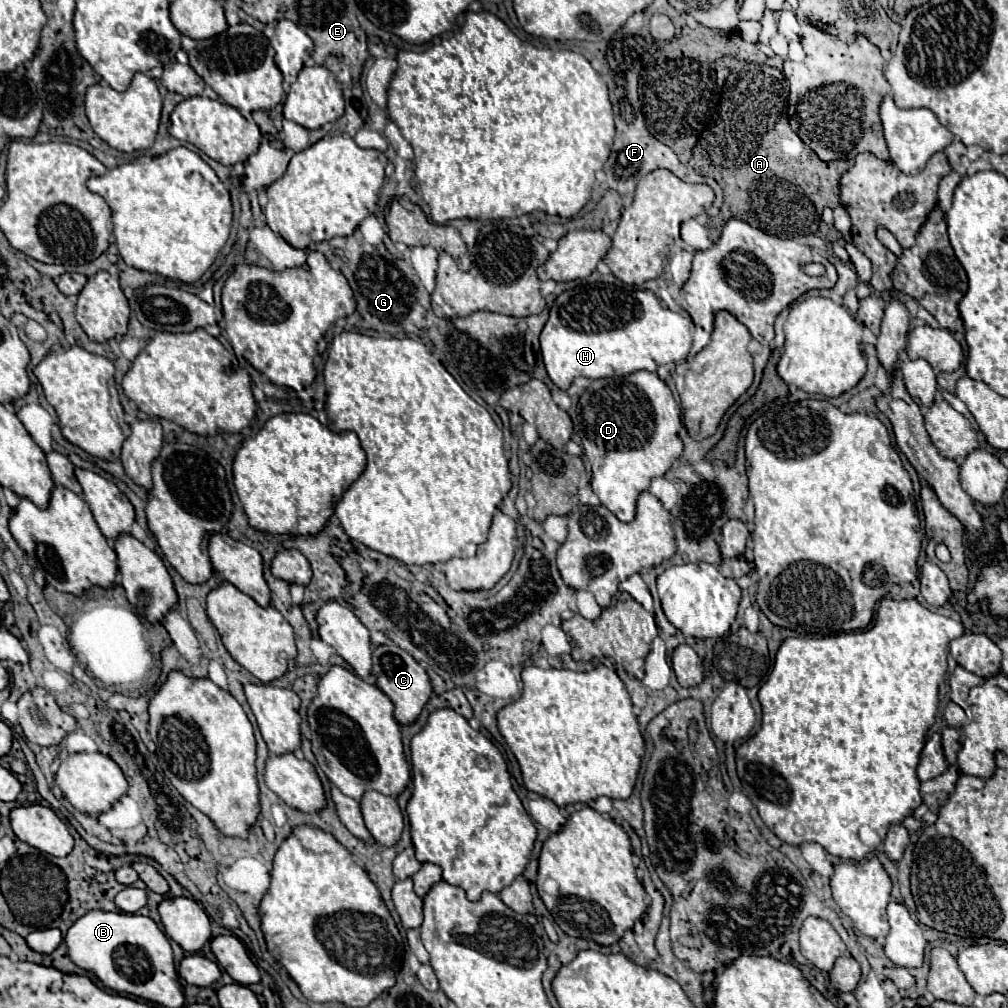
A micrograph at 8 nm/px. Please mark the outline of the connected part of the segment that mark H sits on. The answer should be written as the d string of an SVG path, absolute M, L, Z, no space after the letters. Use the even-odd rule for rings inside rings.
M603 260L599 261L588 279L578 281L576 287L566 289L556 297L554 305L550 307L550 317L540 335L546 371L550 379L564 391L576 377L602 379L614 375L630 375L634 371L656 371L660 365L684 361L690 353L690 345L692 333L680 313L664 309L652 291L638 289L636 286L628 287L626 283L616 279Z

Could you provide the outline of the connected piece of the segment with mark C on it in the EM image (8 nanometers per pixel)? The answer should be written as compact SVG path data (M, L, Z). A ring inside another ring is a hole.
M378 645L372 651L372 663L374 663L374 675L376 675L376 685L390 697L390 701L394 703L394 717L400 725L410 725L418 719L418 715L422 713L424 705L430 701L432 697L432 683L428 673L418 665L418 661L402 651L398 645Z

